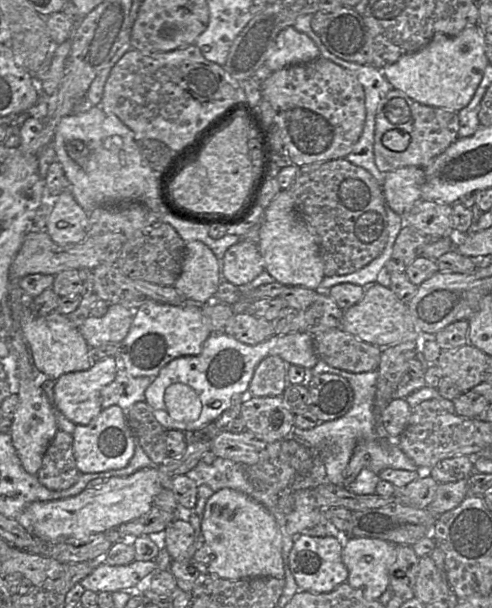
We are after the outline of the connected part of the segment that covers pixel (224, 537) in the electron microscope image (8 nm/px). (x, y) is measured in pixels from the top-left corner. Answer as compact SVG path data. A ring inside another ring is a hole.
M224 488L209 498L201 532L211 549L208 572L227 580L273 577L284 579L282 538L272 514L249 496Z

